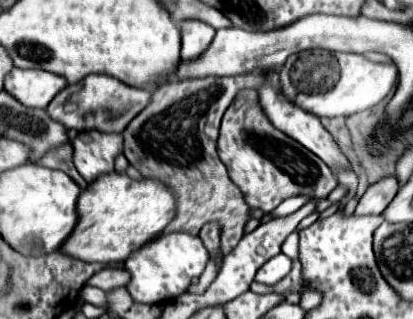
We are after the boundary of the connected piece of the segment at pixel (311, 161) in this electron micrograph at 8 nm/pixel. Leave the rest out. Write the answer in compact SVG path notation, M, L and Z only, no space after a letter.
M241 89L241 93L237 93L235 101L225 111L217 139L217 151L229 171L231 181L245 195L245 203L251 209L261 209L263 213L271 213L281 201L289 197L307 195L321 199L337 187L333 171L317 155L269 123L261 111L255 89Z

